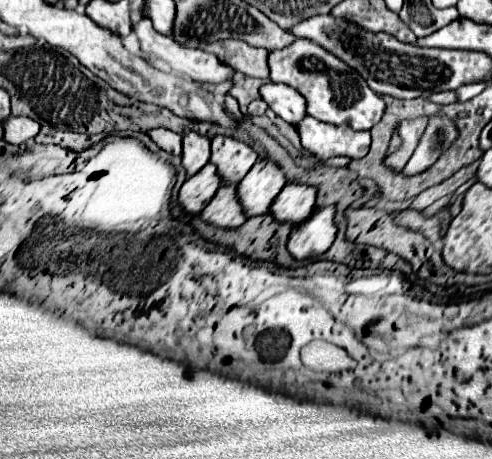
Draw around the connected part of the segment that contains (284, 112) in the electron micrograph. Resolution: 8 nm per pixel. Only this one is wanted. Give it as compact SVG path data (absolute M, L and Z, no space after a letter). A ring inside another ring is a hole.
M267 82L259 88L259 94L269 104L269 108L289 124L297 124L307 114L303 96L287 84Z

